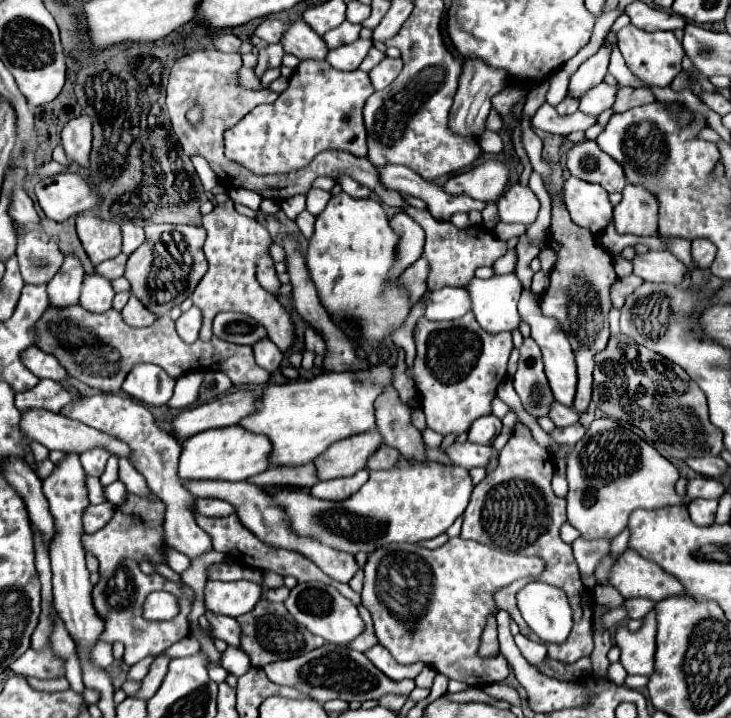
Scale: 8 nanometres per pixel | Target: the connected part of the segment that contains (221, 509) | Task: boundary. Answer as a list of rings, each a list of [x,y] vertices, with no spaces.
[[[197,499],[197,511],[201,515],[207,515],[207,517],[227,517],[233,511],[233,505],[229,505],[227,501],[221,501],[221,499]]]

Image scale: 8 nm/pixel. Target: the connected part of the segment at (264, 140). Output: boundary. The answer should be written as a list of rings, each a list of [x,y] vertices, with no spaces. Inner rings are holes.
[[[305,59],[275,103],[259,105],[225,133],[225,155],[257,175],[297,171],[327,149],[365,157],[363,105],[373,93],[375,89],[365,71],[337,71],[327,61]]]

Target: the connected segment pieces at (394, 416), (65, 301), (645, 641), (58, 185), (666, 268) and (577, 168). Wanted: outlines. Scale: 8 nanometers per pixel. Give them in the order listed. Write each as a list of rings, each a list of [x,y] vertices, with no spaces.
[[[393,387],[377,399],[377,429],[385,439],[385,445],[399,449],[399,453],[417,463],[425,463],[425,443],[421,431],[411,423],[411,411],[399,401]]]
[[[65,257],[61,271],[47,283],[49,293],[49,307],[63,309],[73,307],[79,303],[81,283],[83,283],[83,267],[77,257]]]
[[[651,611],[639,631],[629,631],[627,625],[619,625],[615,631],[615,643],[621,649],[621,665],[627,675],[653,673],[655,657],[655,633],[657,633],[657,613]]]
[[[69,171],[41,179],[35,185],[35,197],[45,215],[57,223],[91,211],[99,203],[97,193],[87,185],[87,181]]]
[[[647,251],[635,255],[633,273],[643,281],[679,285],[683,281],[683,275],[687,273],[687,267],[669,251]]]
[[[595,141],[575,143],[567,151],[567,169],[573,177],[597,183],[609,193],[623,191],[623,187],[627,185],[621,165],[617,165],[617,161],[603,153]]]

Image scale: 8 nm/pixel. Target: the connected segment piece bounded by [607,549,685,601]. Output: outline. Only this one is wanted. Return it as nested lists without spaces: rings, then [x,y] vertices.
[[[627,549],[611,567],[609,585],[613,585],[625,599],[647,597],[661,601],[673,595],[683,595],[683,585],[669,573],[663,573],[653,561],[639,557],[635,551]]]

